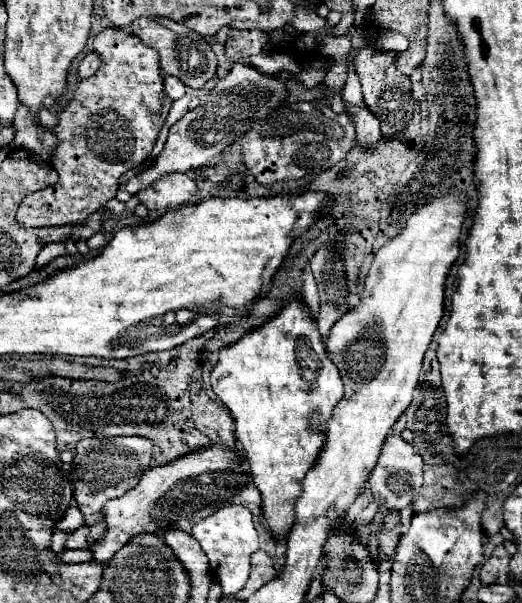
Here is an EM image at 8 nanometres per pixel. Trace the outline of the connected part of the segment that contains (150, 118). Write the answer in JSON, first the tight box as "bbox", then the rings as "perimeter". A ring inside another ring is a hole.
{"bbox":[16,29,172,229],"perimeter":[[[104,29],[94,37],[92,51],[100,53],[100,69],[96,75],[78,83],[72,101],[60,111],[58,125],[54,127],[58,145],[54,149],[52,167],[58,171],[60,181],[48,189],[30,193],[16,211],[16,221],[26,229],[84,225],[94,211],[100,211],[104,203],[116,195],[118,179],[128,169],[134,169],[148,159],[154,141],[168,117],[172,99],[164,93],[160,57],[154,49],[146,47],[134,33]]]}

